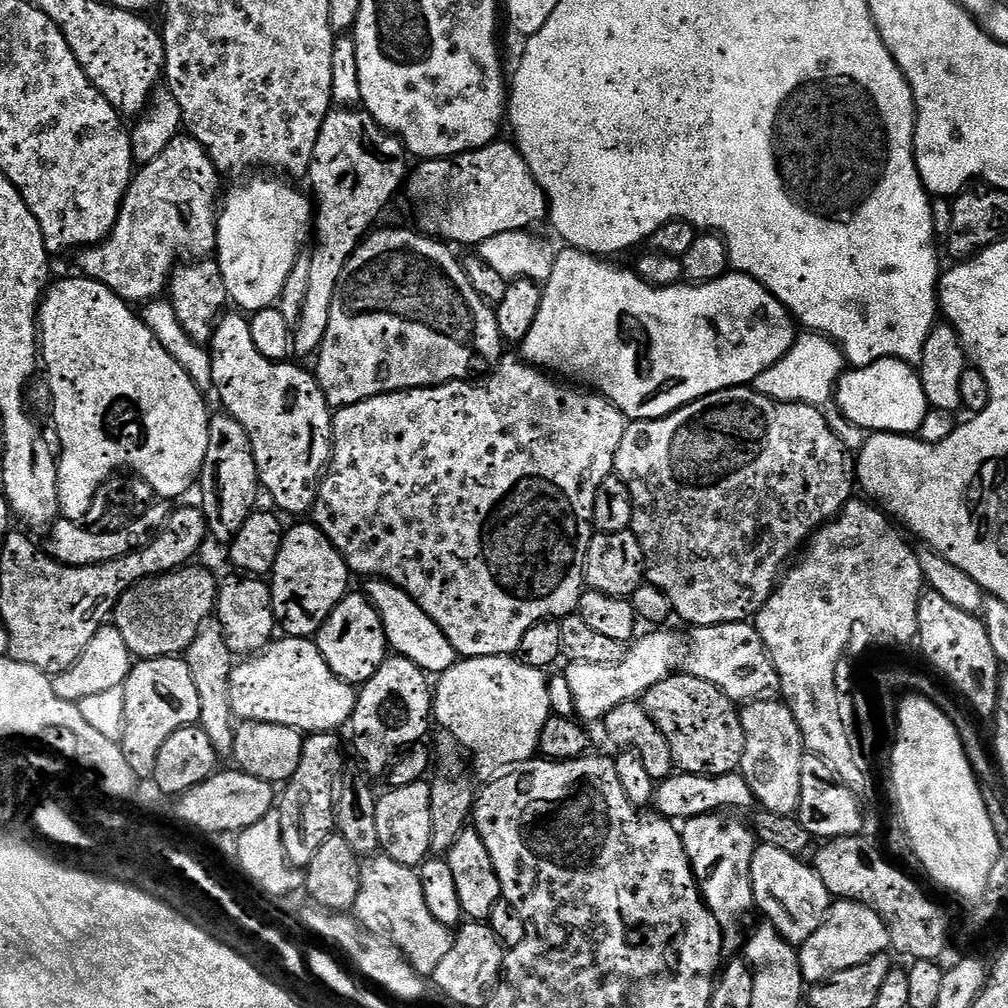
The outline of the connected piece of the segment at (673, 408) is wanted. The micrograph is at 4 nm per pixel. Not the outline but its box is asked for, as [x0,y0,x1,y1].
[523,246,798,421]

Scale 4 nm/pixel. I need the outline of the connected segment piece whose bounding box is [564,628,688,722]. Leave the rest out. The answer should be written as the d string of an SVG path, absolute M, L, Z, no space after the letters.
M667 628L650 630L633 641L625 651L623 658L614 664L569 663L564 675L574 694L577 717L583 721L603 721L604 716L620 706L622 702L641 699L645 693L659 681L677 673L687 663L687 639Z

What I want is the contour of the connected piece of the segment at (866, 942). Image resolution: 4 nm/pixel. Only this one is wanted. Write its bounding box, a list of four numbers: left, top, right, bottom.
[799,900,888,985]

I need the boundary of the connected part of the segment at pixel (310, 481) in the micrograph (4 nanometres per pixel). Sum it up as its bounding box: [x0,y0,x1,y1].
[210,310,332,518]

